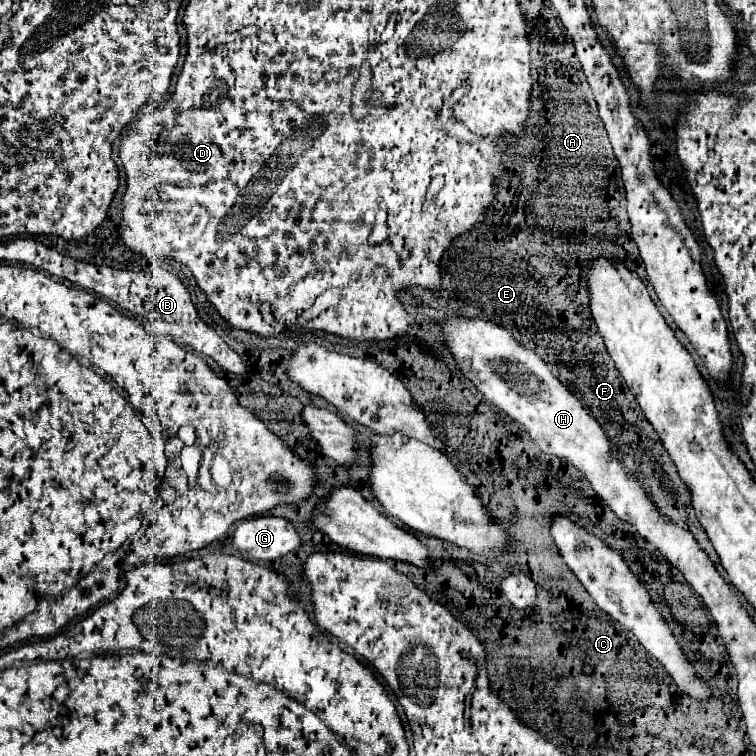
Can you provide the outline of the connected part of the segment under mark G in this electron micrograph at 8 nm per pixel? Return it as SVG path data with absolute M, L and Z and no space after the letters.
M257 516L243 520L233 536L233 546L247 560L277 560L301 546L293 524L279 516Z

